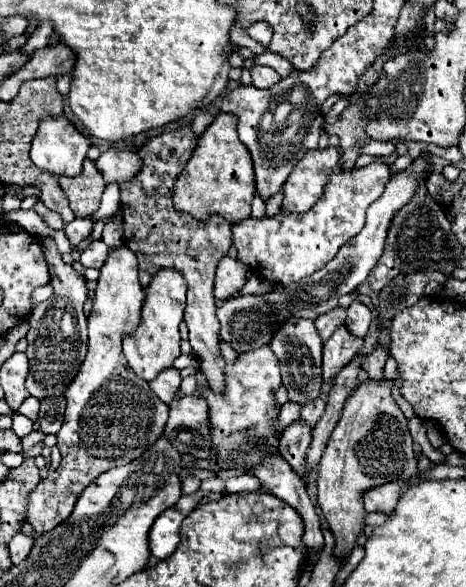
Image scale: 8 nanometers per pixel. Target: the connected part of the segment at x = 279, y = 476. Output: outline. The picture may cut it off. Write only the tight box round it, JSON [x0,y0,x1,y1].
[252,454,324,550]

